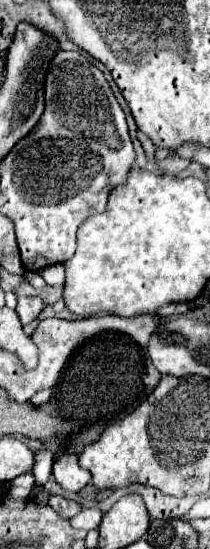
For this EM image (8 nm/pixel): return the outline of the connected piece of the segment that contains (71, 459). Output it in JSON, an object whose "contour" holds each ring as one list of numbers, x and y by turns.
{"contour":[[65,454,57,458,53,464,53,476,61,484,61,488,69,492,83,490,91,480,91,472,79,466,77,454]]}

